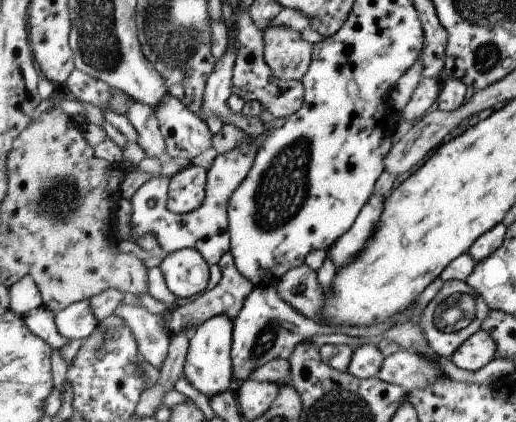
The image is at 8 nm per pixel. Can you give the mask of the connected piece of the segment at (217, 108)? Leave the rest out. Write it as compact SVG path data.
M230 39L226 55L217 61L215 70L207 83L204 94L204 116L218 115L223 123L232 123L260 139L264 133L264 123L260 119L251 122L246 115L234 113L228 105L228 99L233 93L233 78L235 77L235 64L237 63L238 43Z

